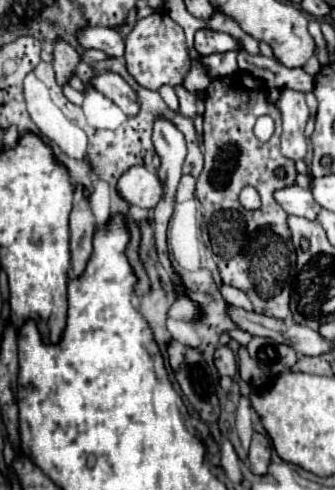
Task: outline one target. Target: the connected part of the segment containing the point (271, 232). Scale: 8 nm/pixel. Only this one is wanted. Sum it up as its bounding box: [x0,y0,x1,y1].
[196,72,296,320]

